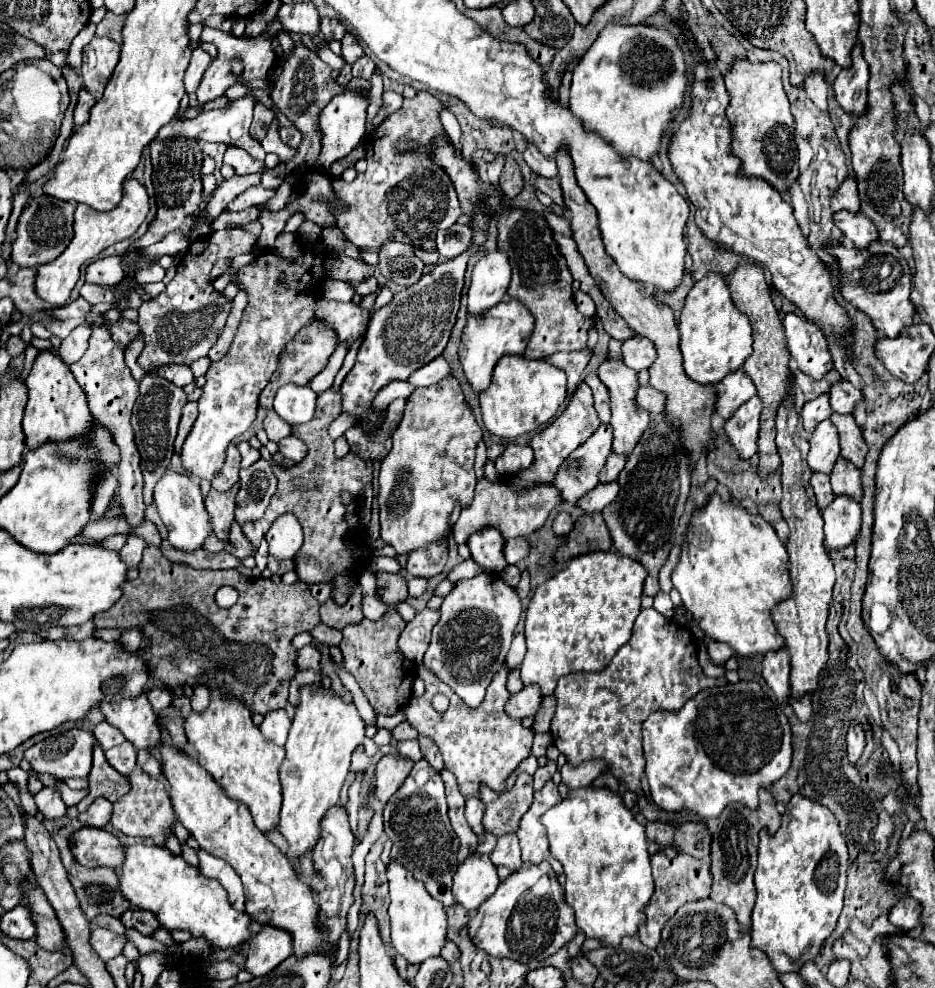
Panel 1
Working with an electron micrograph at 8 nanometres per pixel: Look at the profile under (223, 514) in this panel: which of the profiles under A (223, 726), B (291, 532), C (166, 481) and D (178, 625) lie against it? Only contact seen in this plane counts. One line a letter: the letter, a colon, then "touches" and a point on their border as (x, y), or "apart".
A: apart
B: apart
C: touches (208, 514)
D: apart

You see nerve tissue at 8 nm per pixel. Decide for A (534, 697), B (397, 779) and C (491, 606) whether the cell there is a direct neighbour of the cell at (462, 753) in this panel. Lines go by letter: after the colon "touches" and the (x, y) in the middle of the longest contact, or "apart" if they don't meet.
A: touches (509, 715)
B: apart
C: touches (456, 692)

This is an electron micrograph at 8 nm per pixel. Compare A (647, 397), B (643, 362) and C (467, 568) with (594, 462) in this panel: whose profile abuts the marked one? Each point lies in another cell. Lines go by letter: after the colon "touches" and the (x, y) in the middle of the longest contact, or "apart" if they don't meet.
A: apart
B: apart
C: apart

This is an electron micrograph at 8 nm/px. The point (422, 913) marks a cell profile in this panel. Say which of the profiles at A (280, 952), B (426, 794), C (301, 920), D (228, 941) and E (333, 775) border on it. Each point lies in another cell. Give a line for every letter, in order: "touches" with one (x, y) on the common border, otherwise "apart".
A: apart
B: touches (420, 881)
C: apart
D: apart
E: apart

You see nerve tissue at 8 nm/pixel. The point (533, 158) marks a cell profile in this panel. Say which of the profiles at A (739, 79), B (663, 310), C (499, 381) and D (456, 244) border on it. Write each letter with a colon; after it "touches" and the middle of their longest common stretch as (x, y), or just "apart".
A: apart
B: touches (556, 166)
C: apart
D: apart

